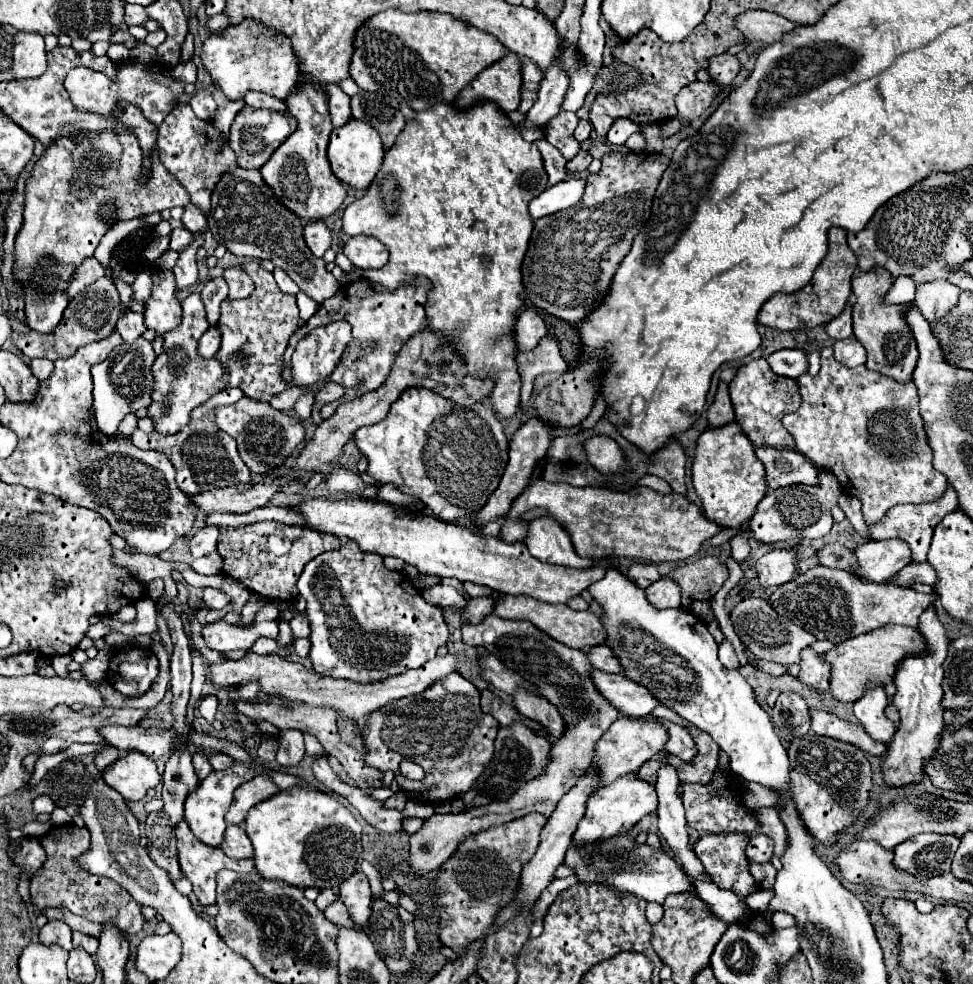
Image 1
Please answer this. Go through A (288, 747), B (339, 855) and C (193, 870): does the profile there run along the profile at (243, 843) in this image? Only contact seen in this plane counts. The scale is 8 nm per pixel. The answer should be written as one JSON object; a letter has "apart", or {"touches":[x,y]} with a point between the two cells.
{"A":"apart","B":{"touches":[249,840]},"C":{"touches":[233,857]}}

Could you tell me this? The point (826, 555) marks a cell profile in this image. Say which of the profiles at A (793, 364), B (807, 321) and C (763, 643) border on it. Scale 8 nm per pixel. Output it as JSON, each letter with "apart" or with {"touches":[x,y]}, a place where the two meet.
{"A":"apart","B":"apart","C":"apart"}

